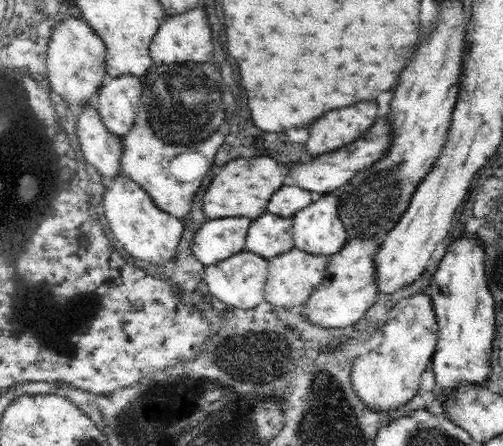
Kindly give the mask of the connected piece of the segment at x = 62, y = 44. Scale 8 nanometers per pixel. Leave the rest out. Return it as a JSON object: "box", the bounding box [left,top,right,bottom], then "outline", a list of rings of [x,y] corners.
{"box":[46,16,107,109],"outline":[[[70,16],[61,19],[61,22],[52,30],[46,54],[47,78],[53,92],[68,102],[72,109],[89,104],[107,75],[106,47],[92,27],[82,18]]]}

